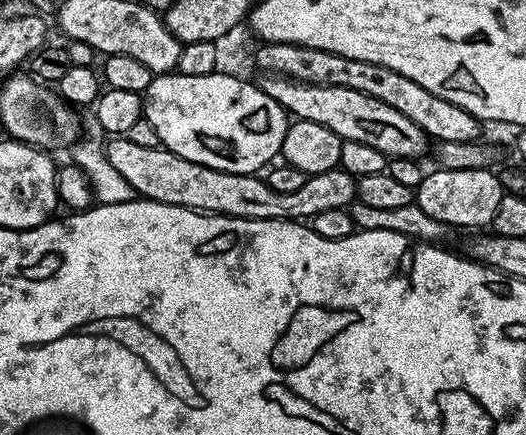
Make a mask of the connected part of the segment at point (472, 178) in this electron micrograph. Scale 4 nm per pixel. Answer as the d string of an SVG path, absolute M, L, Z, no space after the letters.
M481 167L480 169L434 169L434 172L423 174L422 183L416 188L416 202L420 205L420 209L424 209L424 213L428 213L428 217L436 217L436 221L444 221L449 224L452 229L458 227L474 227L470 229L486 229L490 227L492 217L496 217L496 209L500 205L500 197L504 193L502 180L497 174L493 175L493 170Z

